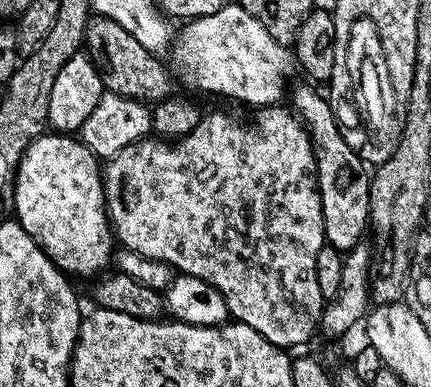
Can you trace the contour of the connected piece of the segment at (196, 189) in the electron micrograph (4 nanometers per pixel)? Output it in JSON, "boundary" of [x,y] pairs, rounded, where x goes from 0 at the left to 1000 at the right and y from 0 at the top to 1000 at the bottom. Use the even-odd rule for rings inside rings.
{"boundary":[[[615,274],[589,305],[587,320],[566,320],[522,289],[494,289],[469,297],[462,326],[443,336],[443,346],[422,351],[408,370],[381,357],[339,357],[318,362],[304,377],[285,377],[241,426],[244,543],[253,550],[253,587],[262,592],[269,628],[283,643],[313,649],[336,667],[387,680],[422,713],[471,718],[499,749],[517,760],[527,780],[531,814],[552,837],[582,842],[619,884],[654,904],[689,899],[724,873],[738,855],[749,804],[749,767],[740,749],[740,718],[731,718],[731,667],[740,667],[740,646],[756,638],[749,594],[749,543],[735,488],[735,421],[726,395],[726,372],[717,364],[717,333],[668,276]]]}

